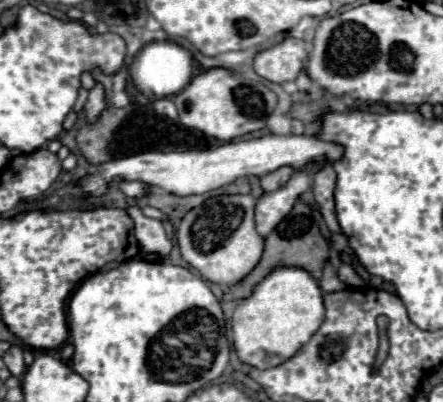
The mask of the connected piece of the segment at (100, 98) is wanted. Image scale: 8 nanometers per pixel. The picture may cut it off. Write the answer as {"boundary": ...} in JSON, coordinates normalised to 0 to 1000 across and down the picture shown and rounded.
{"boundary":[[[219,209],[210,224],[201,224],[201,244],[196,244],[196,259],[192,259],[192,299],[196,299],[196,308],[214,308],[237,269],[242,269],[237,229],[233,229],[233,214]]]}

